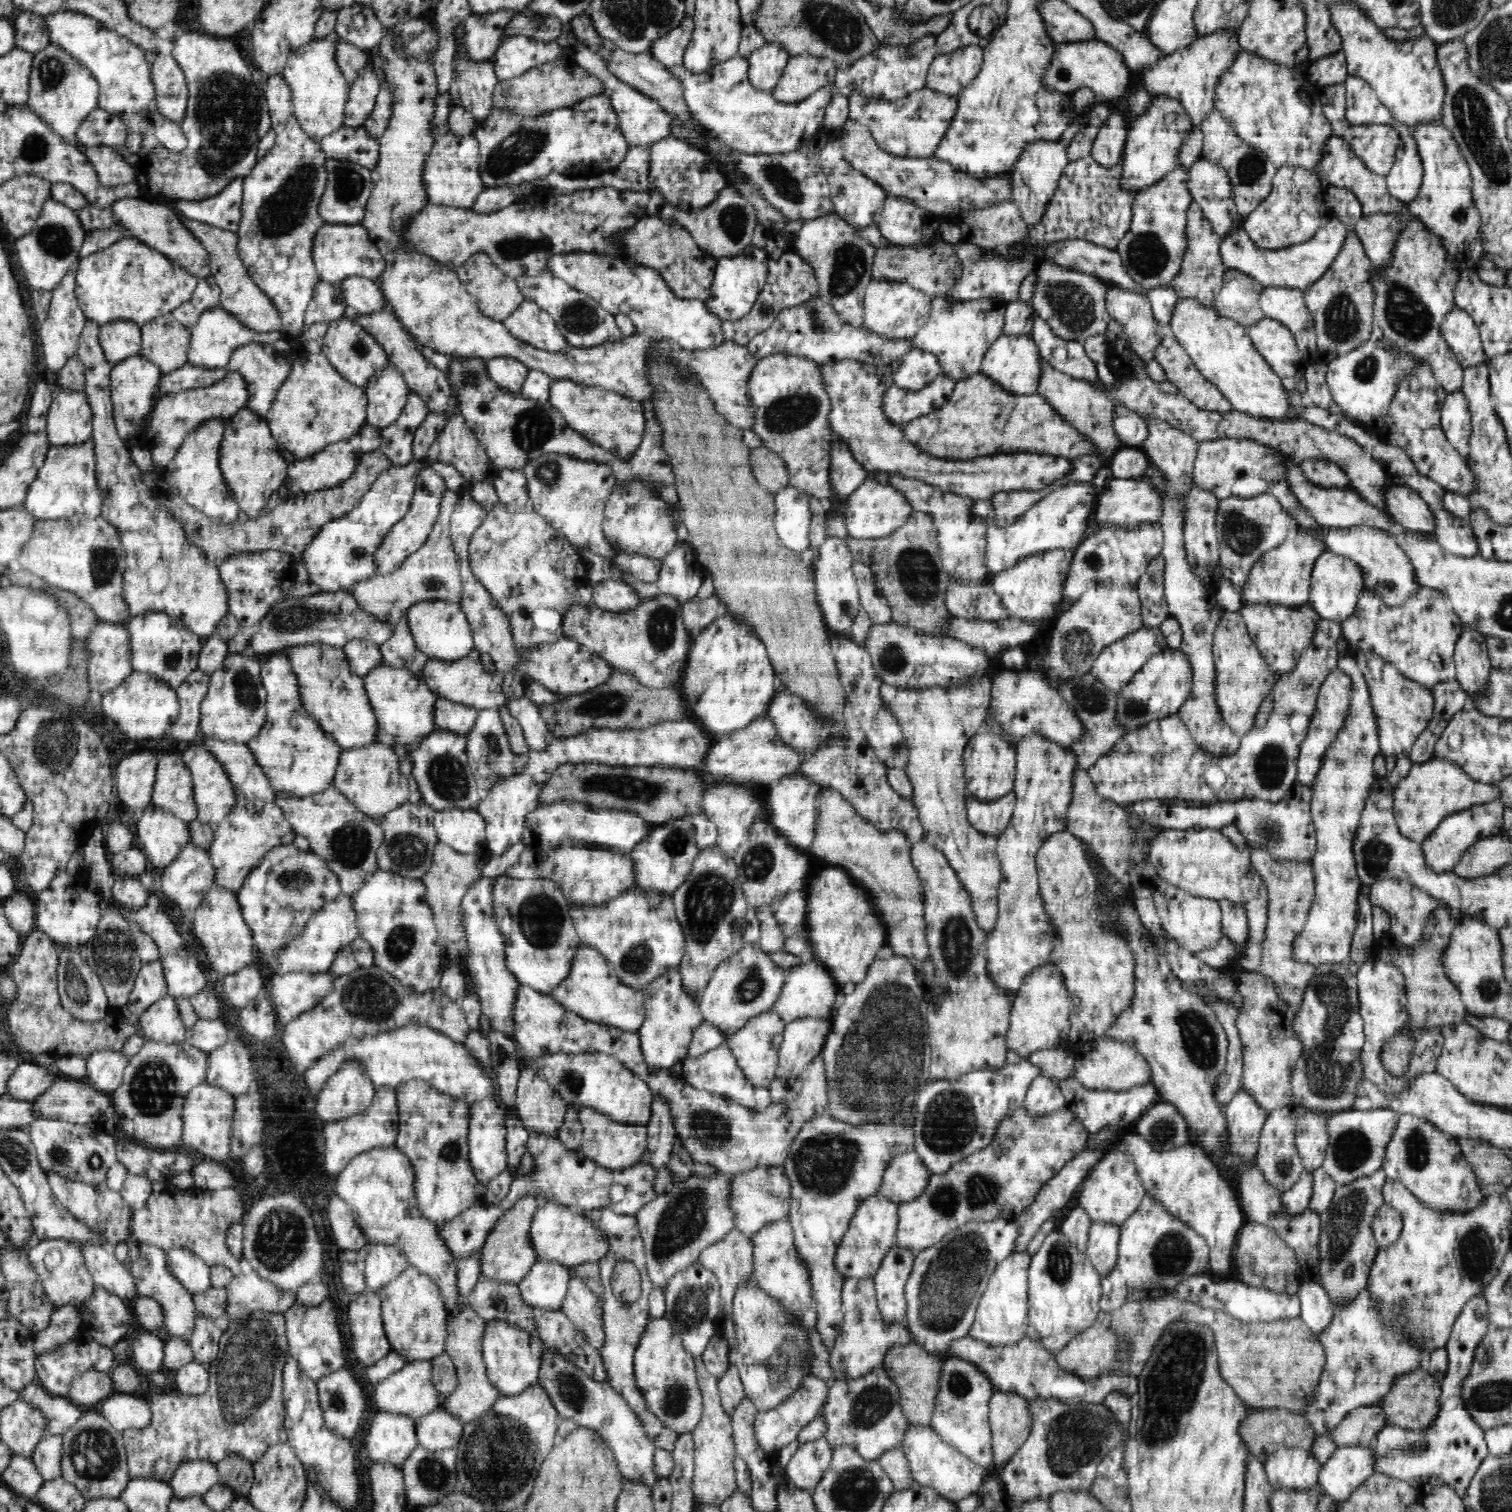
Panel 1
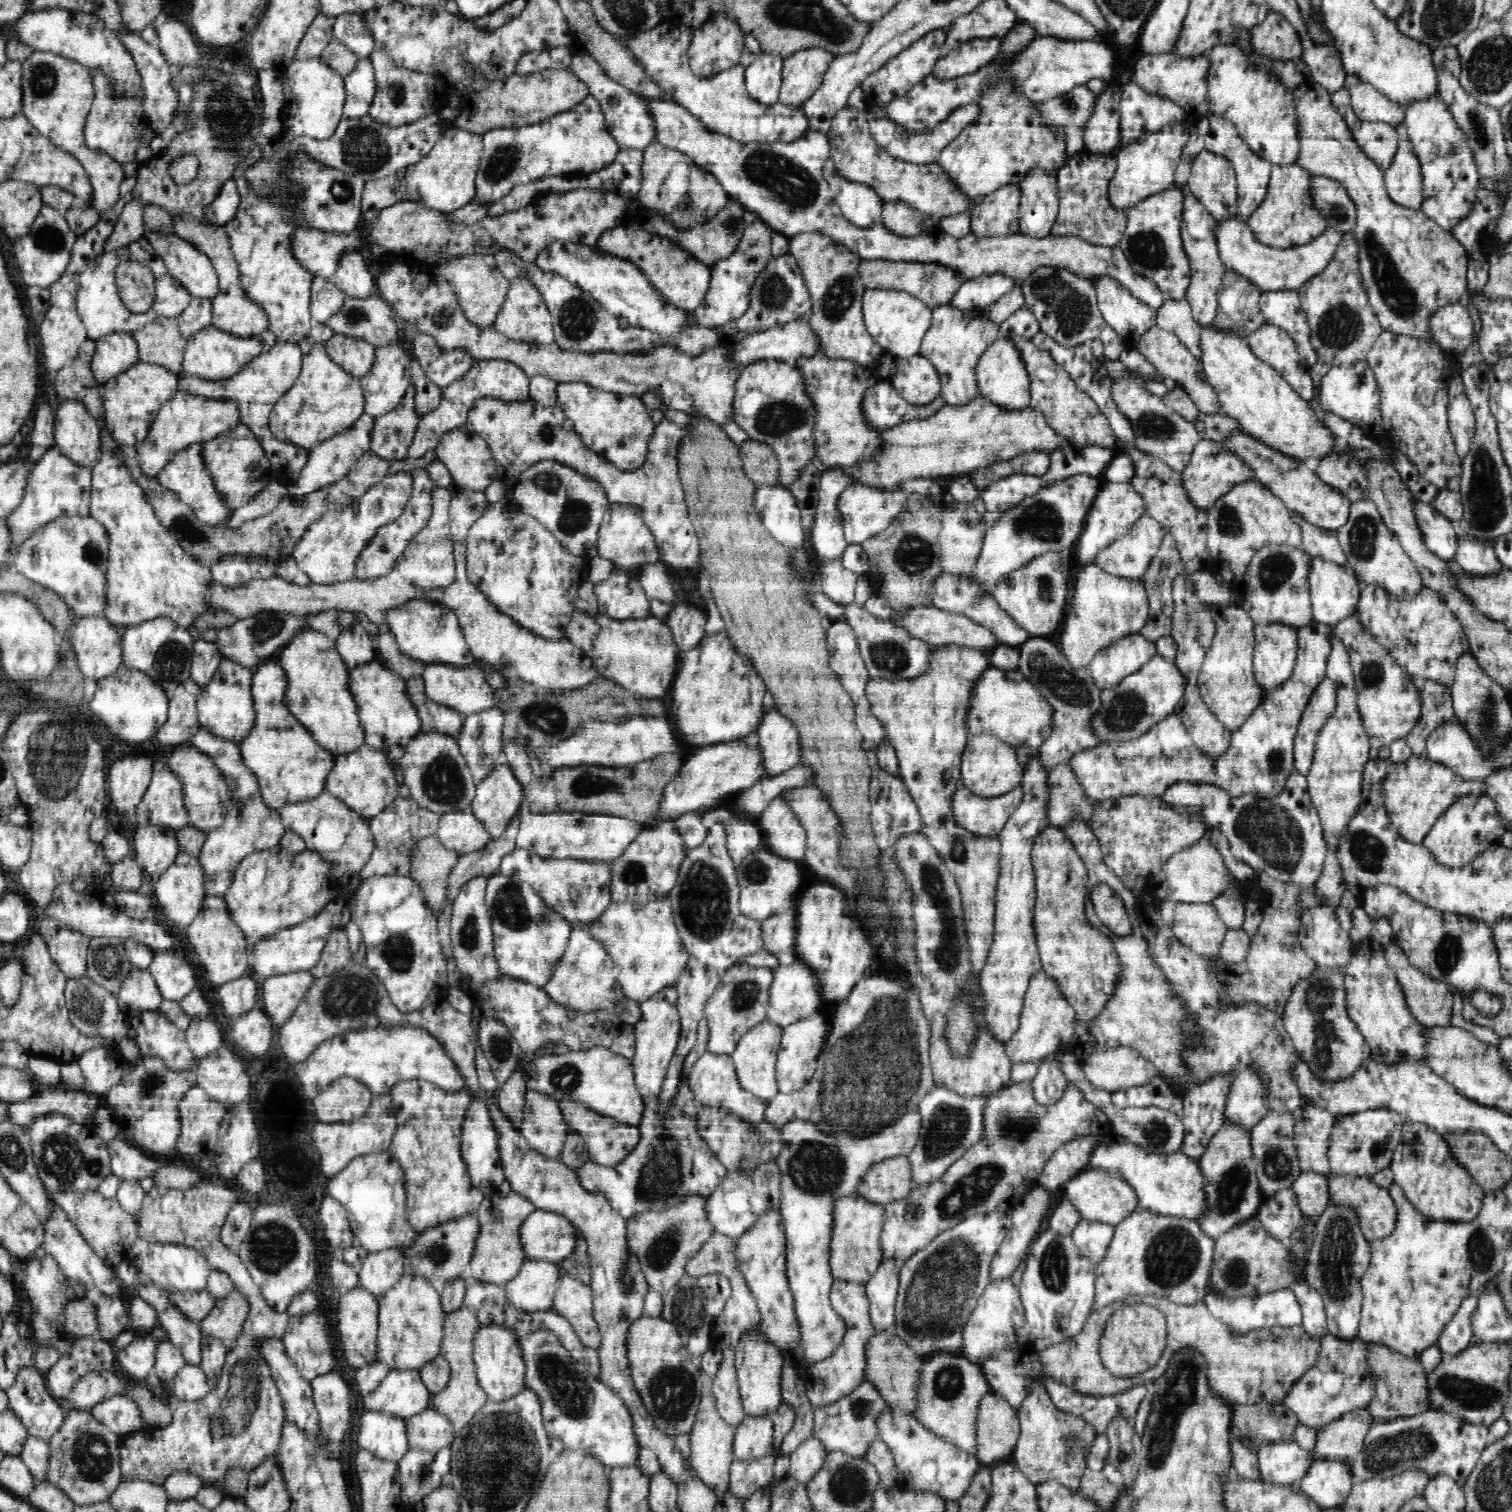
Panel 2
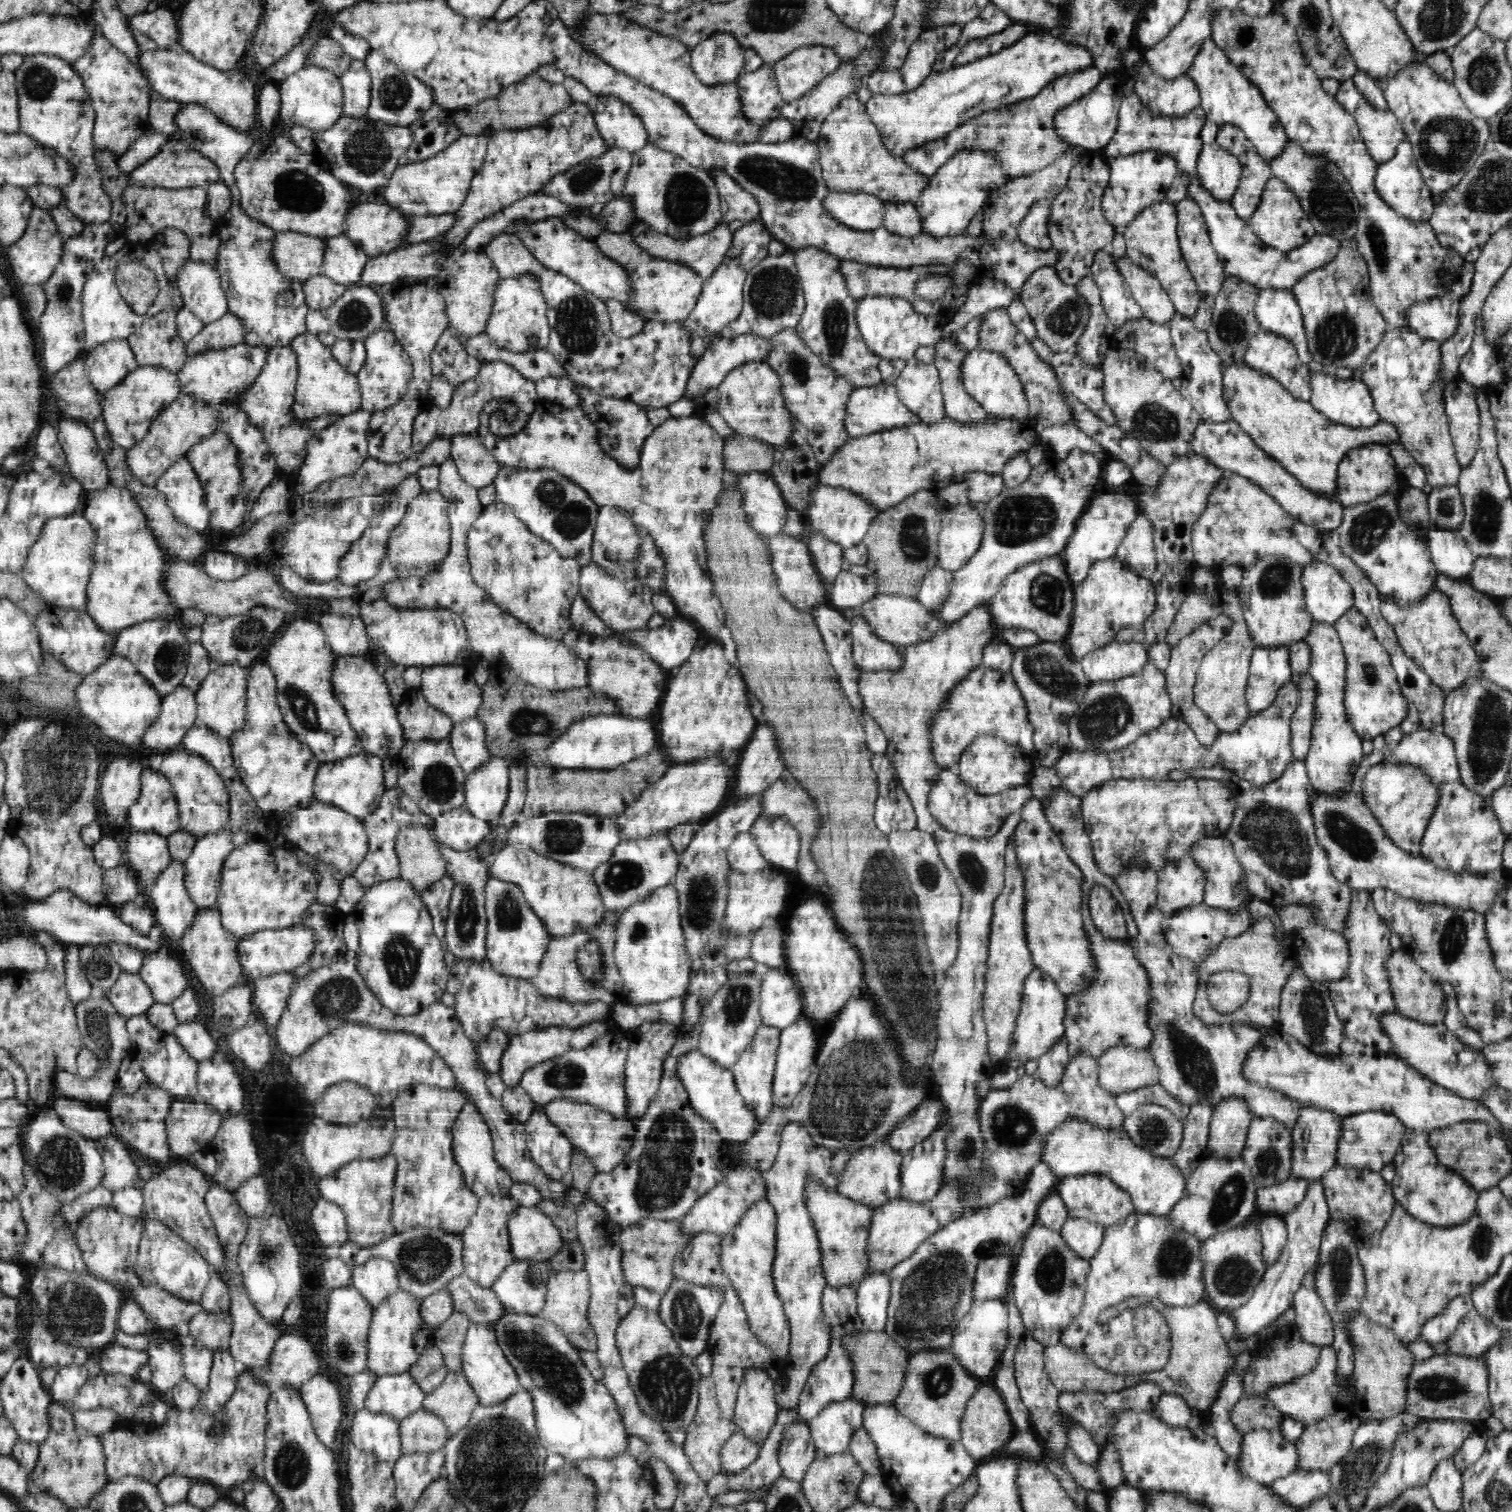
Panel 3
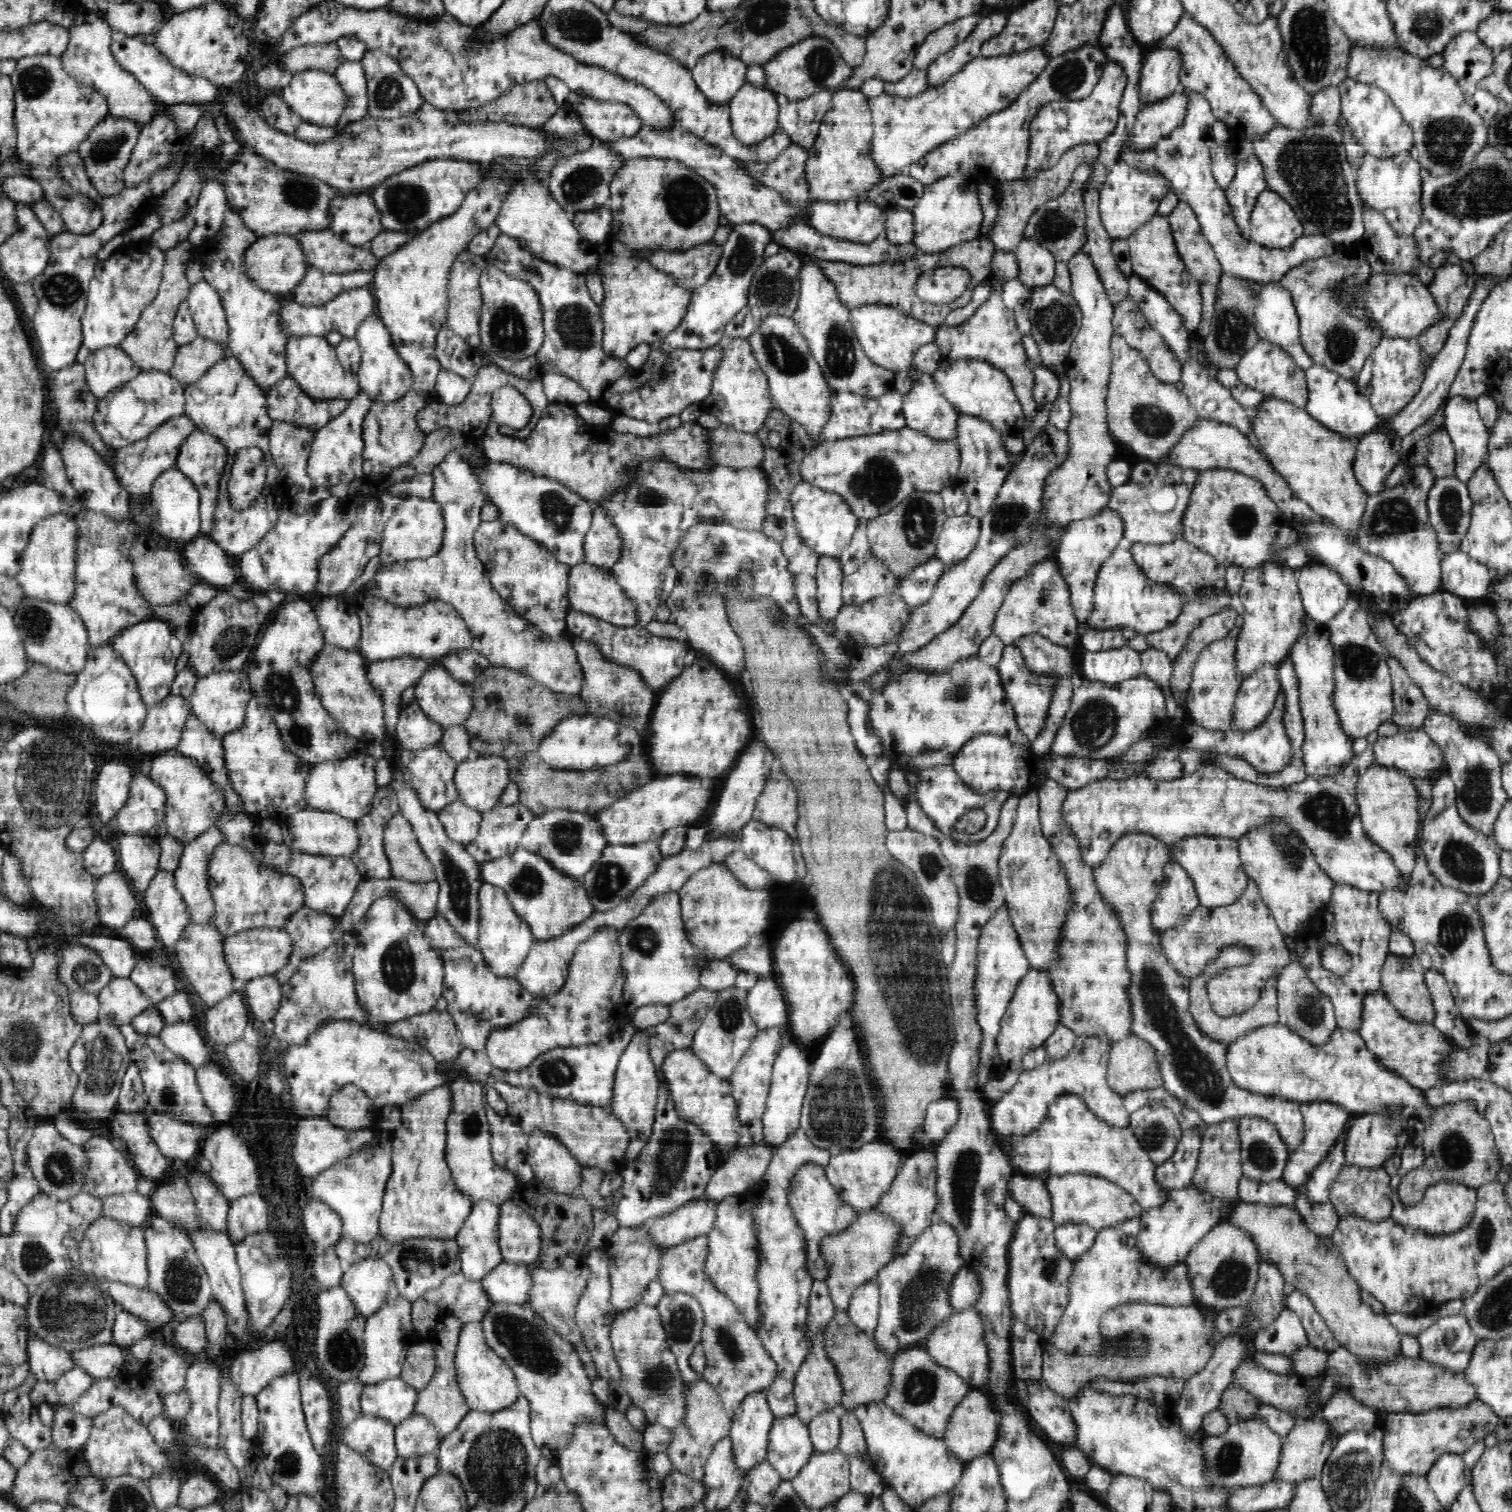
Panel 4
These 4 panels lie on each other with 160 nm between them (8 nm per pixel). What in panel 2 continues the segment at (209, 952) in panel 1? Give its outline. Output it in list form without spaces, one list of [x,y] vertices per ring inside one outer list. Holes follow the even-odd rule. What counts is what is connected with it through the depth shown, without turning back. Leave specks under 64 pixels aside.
[[[206,895],[204,897],[202,910],[194,918],[194,921],[187,926],[186,934],[192,943],[200,962],[208,973],[208,978],[215,985],[224,985],[226,982],[237,980],[248,973],[250,962],[250,945],[246,936],[239,930],[239,926],[230,918],[230,911],[227,910],[226,901],[218,896]]]

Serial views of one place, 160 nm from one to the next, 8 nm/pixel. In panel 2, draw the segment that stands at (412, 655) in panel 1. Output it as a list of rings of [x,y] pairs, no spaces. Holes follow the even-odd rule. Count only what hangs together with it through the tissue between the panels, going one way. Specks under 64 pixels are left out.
[[[380,630],[374,642],[378,659],[390,670],[397,672],[406,681],[423,678],[427,663],[404,654],[396,642],[396,637],[389,630]]]

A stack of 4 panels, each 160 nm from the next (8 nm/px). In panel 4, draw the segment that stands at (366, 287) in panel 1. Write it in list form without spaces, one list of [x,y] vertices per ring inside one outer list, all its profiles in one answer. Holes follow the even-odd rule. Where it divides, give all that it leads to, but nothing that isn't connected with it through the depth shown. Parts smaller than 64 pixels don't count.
[[[331,230],[304,232],[297,240],[312,267],[330,274],[348,274],[377,267],[378,259],[369,247],[355,247]]]

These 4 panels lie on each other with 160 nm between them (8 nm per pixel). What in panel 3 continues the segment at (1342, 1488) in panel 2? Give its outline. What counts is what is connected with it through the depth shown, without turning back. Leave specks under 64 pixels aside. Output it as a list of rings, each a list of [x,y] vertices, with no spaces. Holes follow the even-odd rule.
[[[1299,1469],[1284,1478],[1276,1479],[1271,1489],[1287,1504],[1299,1508],[1333,1492],[1326,1470]]]

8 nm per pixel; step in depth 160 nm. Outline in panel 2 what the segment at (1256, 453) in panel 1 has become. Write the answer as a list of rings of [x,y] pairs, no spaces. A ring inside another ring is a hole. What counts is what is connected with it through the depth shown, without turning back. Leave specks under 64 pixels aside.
[[[1202,439],[1195,445],[1190,464],[1181,474],[1182,486],[1186,489],[1192,505],[1206,510],[1214,506],[1220,498],[1224,498],[1234,486],[1246,481],[1258,481],[1254,472],[1244,463],[1244,459],[1238,458],[1232,451],[1224,450],[1219,441],[1207,439]],[[1294,511],[1289,513],[1290,518],[1301,526],[1302,547],[1312,559],[1319,557],[1324,561],[1347,565],[1346,555],[1344,555],[1344,551],[1342,551],[1336,535],[1331,529],[1322,529],[1310,524]]]

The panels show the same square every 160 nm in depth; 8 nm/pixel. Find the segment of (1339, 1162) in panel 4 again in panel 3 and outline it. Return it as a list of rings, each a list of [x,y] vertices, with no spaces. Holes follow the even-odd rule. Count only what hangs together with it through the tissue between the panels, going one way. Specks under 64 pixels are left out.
[[[1320,1179],[1312,1180],[1311,1189],[1296,1209],[1284,1215],[1287,1226],[1287,1241],[1281,1250],[1278,1261],[1269,1266],[1252,1293],[1248,1302],[1233,1311],[1233,1318],[1241,1338],[1248,1338],[1272,1324],[1288,1306],[1292,1305],[1293,1296],[1300,1288],[1302,1276],[1314,1268],[1318,1261],[1321,1236],[1326,1228],[1326,1222],[1331,1218],[1326,1204],[1325,1190]]]

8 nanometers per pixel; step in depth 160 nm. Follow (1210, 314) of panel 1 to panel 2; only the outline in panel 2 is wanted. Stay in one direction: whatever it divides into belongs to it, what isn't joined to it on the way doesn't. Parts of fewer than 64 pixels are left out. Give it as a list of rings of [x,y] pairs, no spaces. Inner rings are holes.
[[[1208,324],[1201,326],[1198,347],[1203,377],[1213,386],[1225,414],[1240,423],[1246,434],[1271,446],[1274,451],[1302,462],[1308,458],[1322,459],[1332,454],[1335,440],[1338,439],[1319,422],[1309,402],[1283,376],[1251,352],[1246,338],[1231,330],[1221,330]]]

